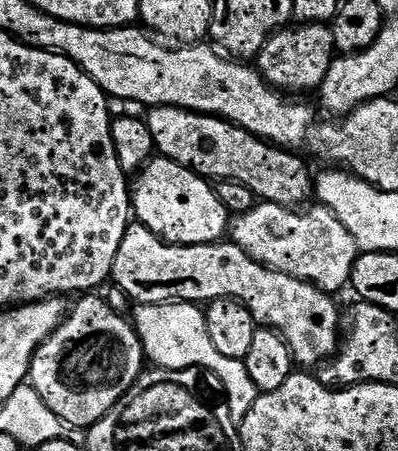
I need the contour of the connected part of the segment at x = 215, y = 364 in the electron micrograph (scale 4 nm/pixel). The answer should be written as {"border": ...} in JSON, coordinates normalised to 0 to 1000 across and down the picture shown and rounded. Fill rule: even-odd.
{"border":[[[367,672],[332,683],[329,714],[354,749],[354,763],[367,789],[384,796],[397,816],[420,823],[457,818],[513,818],[545,831],[550,847],[565,856],[563,882],[575,898],[575,914],[585,936],[606,940],[631,916],[648,880],[641,845],[631,845],[631,827],[621,827],[613,796],[560,792],[550,774],[530,756],[530,738],[520,738],[513,687],[492,672]],[[518,814],[518,816],[515,816]]]}

